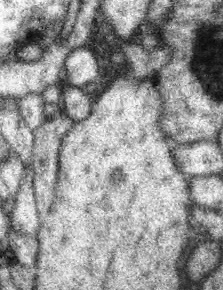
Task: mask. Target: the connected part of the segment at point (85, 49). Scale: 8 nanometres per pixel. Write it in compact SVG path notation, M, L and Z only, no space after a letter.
M91 45L75 48L65 60L66 78L72 86L84 88L101 75L100 62Z

